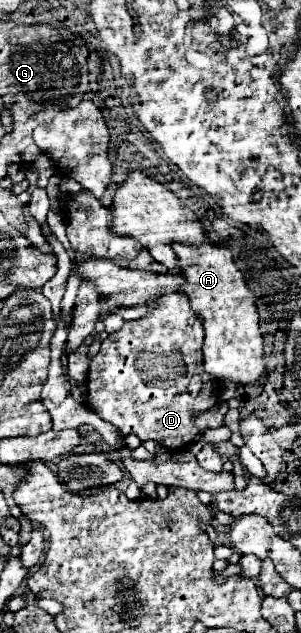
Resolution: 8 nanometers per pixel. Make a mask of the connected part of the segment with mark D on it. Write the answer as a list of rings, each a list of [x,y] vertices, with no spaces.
[[[162,290],[158,294],[158,308],[154,308],[154,312],[148,312],[138,320],[126,322],[118,332],[110,334],[102,342],[100,352],[90,360],[86,396],[88,408],[96,412],[102,420],[114,424],[122,432],[122,436],[136,434],[140,440],[162,442],[166,450],[184,450],[198,434],[198,428],[192,424],[192,414],[204,412],[220,402],[220,388],[210,376],[206,376],[206,380],[202,382],[202,390],[198,396],[190,396],[186,392],[188,380],[194,374],[206,374],[202,370],[202,342],[204,330],[198,316],[190,308],[188,296],[184,292]]]

